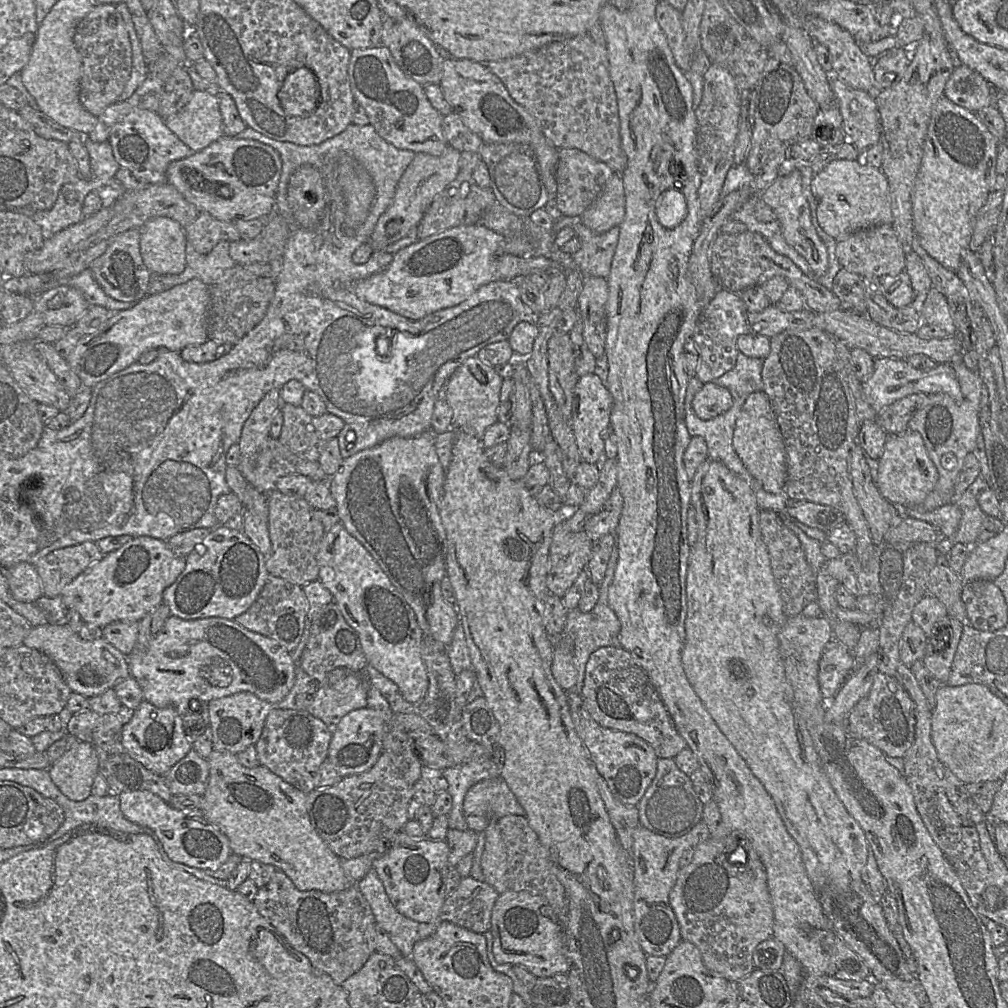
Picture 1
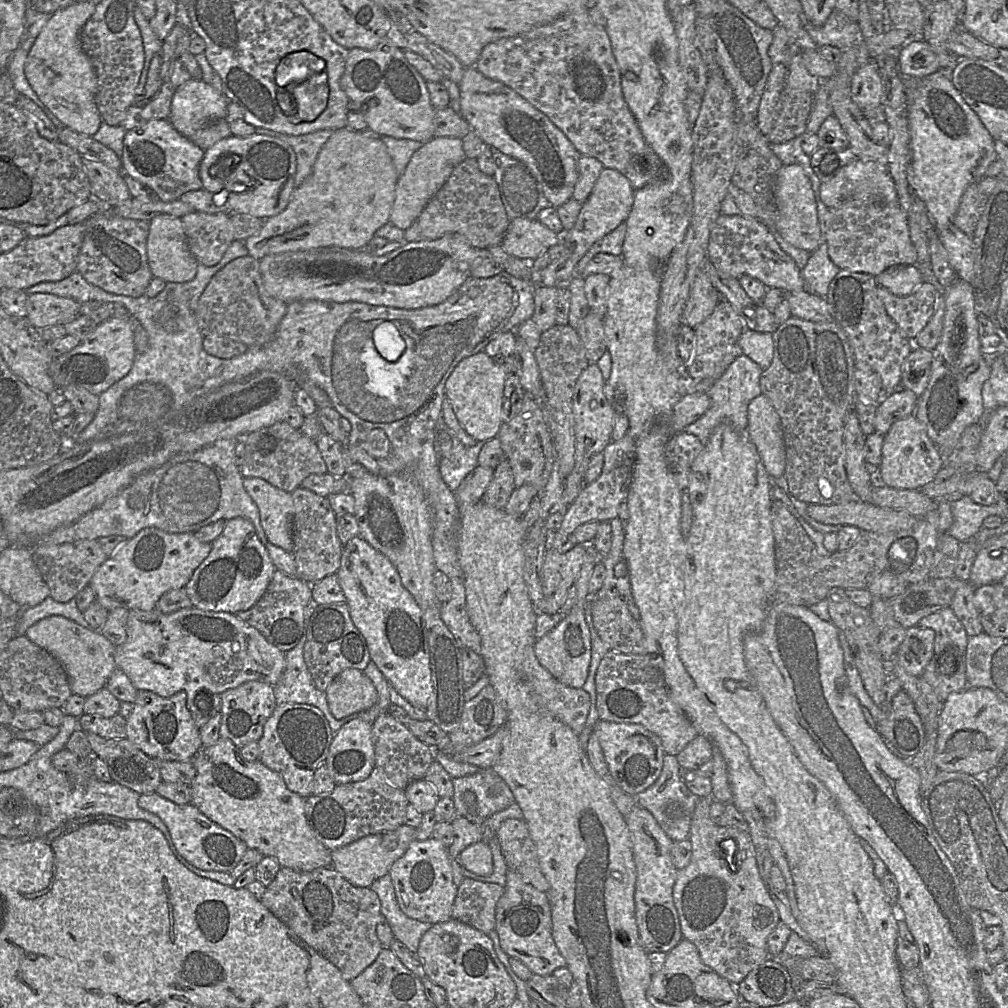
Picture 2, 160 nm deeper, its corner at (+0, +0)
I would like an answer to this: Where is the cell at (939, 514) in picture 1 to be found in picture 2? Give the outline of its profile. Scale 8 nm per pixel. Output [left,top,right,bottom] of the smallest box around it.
[946,495,1001,543]

